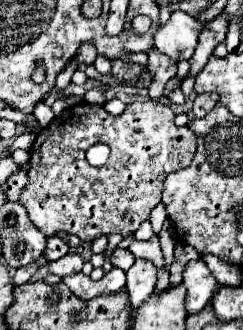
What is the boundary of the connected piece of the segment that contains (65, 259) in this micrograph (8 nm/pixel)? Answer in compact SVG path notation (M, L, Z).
M68 252L68 256L62 256L60 260L50 262L48 266L50 266L50 272L52 272L52 274L64 278L64 276L70 276L70 274L74 274L74 272L80 272L80 270L82 270L82 264L84 264L84 260L80 258L80 254Z

